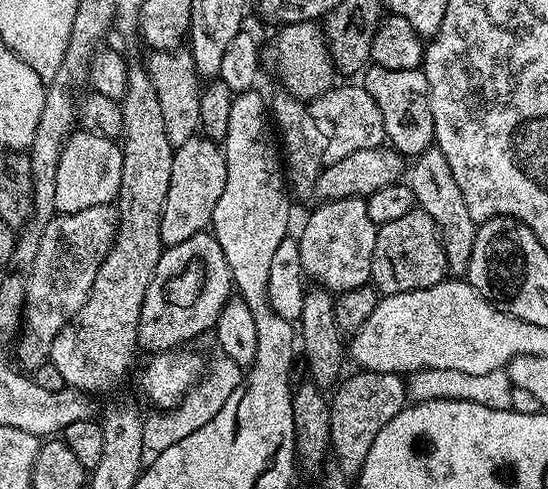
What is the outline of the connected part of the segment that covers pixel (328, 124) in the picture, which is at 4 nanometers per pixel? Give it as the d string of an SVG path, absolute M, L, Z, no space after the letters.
M337 85L325 95L311 100L306 107L310 116L310 123L316 127L324 127L324 155L322 159L325 164L334 161L342 161L342 157L350 157L350 153L358 153L358 149L374 149L385 142L384 122L382 113L366 93L363 85L356 87L343 87Z

